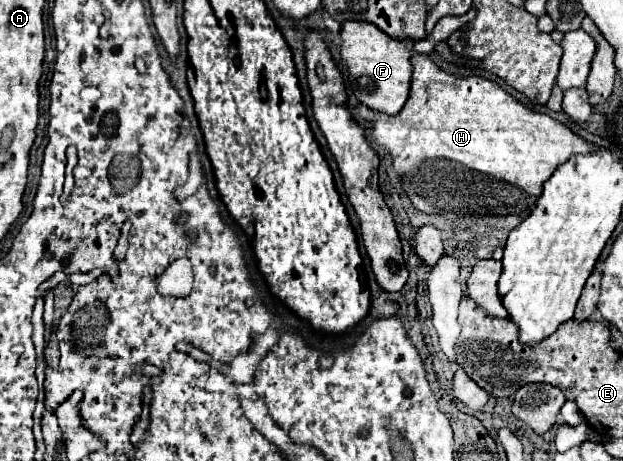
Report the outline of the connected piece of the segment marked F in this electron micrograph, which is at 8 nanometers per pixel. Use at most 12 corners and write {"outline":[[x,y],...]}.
{"outline":[[369,22],[341,24],[347,90],[397,114],[413,40]]}

